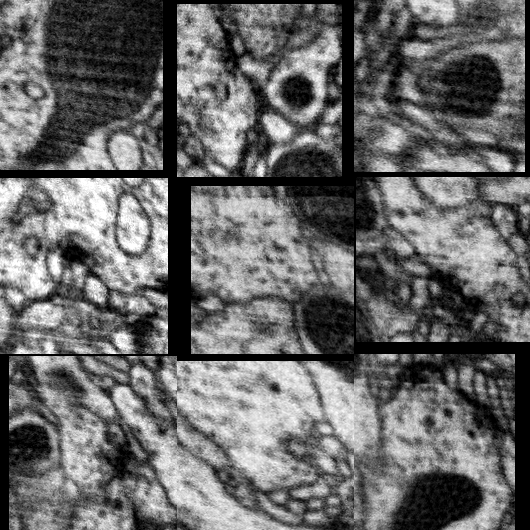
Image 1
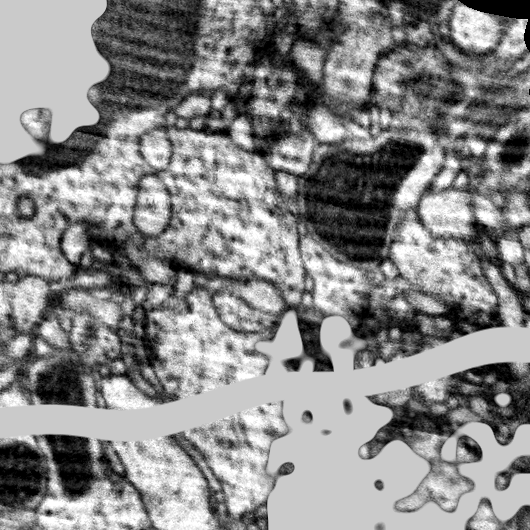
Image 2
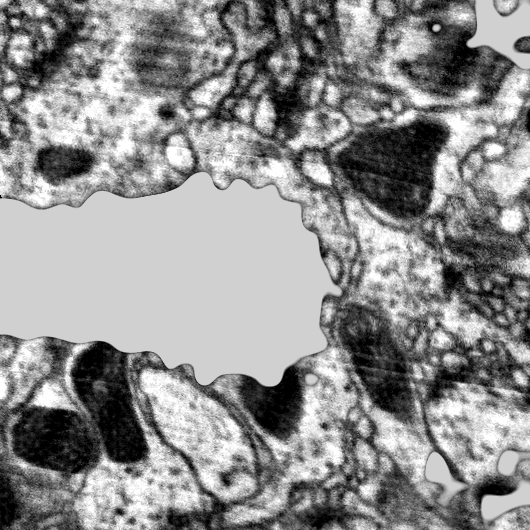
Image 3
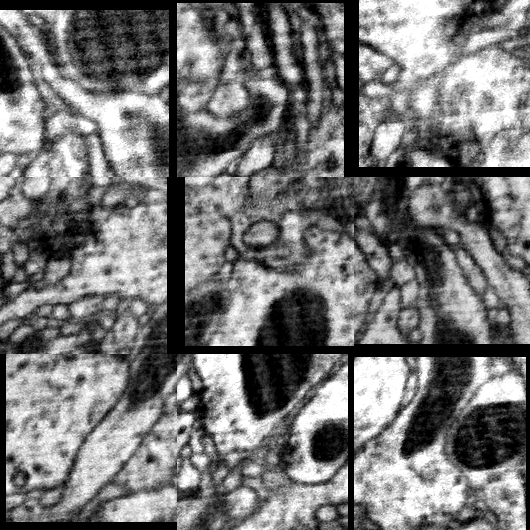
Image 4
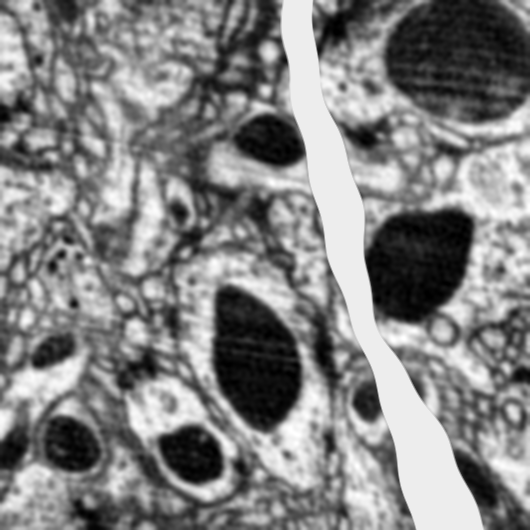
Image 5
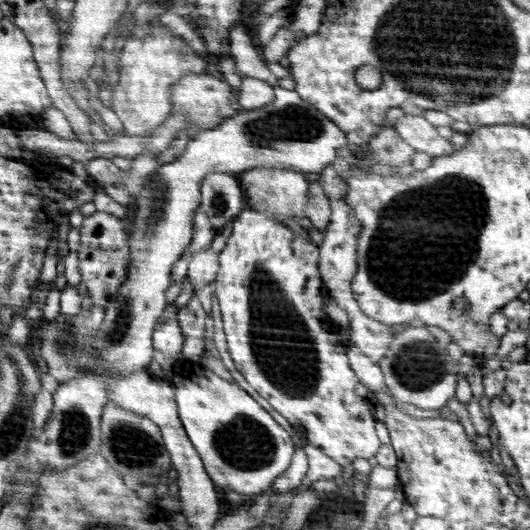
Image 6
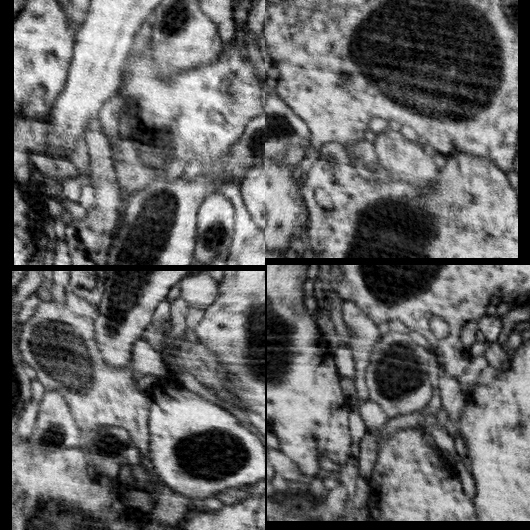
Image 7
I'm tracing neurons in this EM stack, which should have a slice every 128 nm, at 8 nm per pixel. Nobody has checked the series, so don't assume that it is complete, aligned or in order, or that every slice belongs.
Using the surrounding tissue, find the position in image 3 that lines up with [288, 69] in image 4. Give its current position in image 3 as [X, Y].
[275, 88]

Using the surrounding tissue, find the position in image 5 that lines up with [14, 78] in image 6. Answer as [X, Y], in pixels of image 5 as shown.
[8, 65]

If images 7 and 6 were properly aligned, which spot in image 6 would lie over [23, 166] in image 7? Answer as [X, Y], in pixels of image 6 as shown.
[25, 166]

